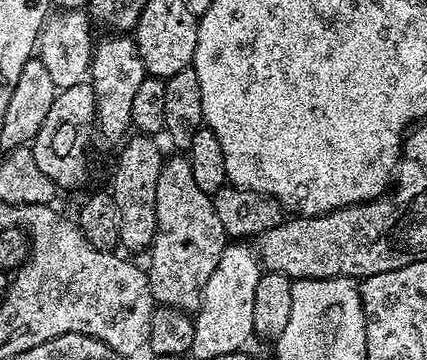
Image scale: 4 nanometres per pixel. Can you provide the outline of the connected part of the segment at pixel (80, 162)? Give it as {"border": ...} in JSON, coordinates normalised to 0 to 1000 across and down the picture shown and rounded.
{"border":[[[199,228],[183,239],[164,239],[162,244],[143,244],[131,258],[126,272],[126,294],[117,294],[117,317],[108,317],[108,339],[98,339],[98,361],[89,361],[89,372],[70,392],[70,408],[80,428],[80,450],[89,450],[89,464],[105,478],[112,492],[131,508],[133,525],[150,528],[150,522],[169,522],[176,511],[187,511],[197,500],[197,431],[206,422],[206,397],[215,389],[215,367],[220,378],[220,358],[225,356],[225,275],[220,272],[220,250],[213,231]]]}

